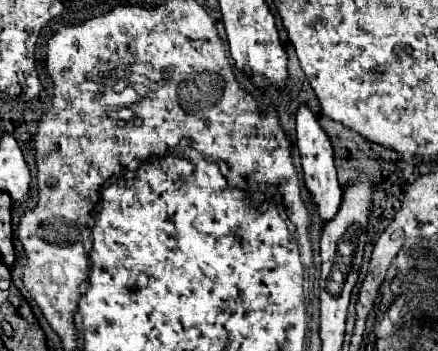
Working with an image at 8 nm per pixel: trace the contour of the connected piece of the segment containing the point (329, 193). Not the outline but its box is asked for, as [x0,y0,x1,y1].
[296,105,342,221]

